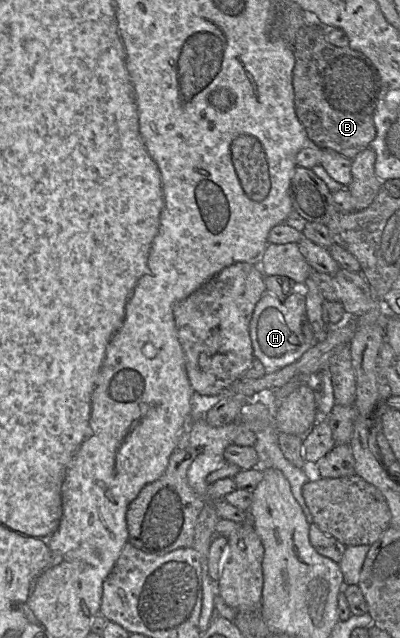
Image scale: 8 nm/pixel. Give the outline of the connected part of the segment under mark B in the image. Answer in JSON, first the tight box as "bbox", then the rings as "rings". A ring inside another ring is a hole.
{"bbox":[292,24,381,159],"rings":[[[304,24],[293,44],[295,64],[292,72],[295,113],[304,126],[308,138],[321,149],[334,150],[353,159],[370,146],[376,136],[374,112],[381,89],[381,80],[372,62],[349,46],[337,47],[326,39],[326,28],[320,24]]]}

